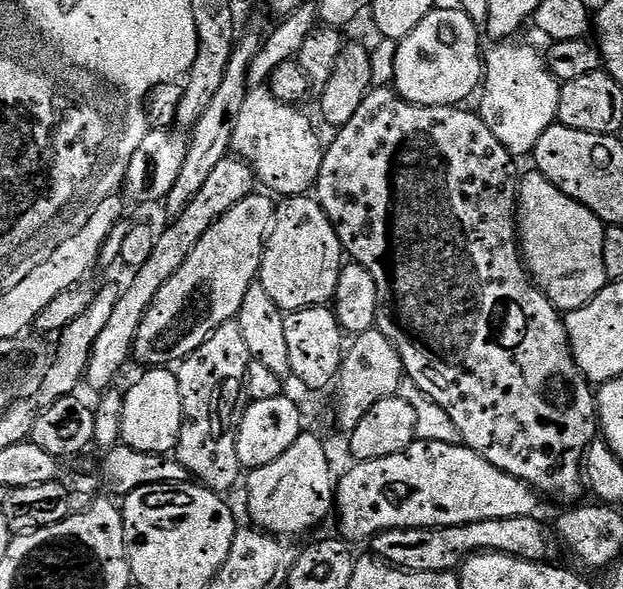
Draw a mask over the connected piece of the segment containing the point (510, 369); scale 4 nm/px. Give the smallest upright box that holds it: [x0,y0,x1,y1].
[315,86,599,505]

